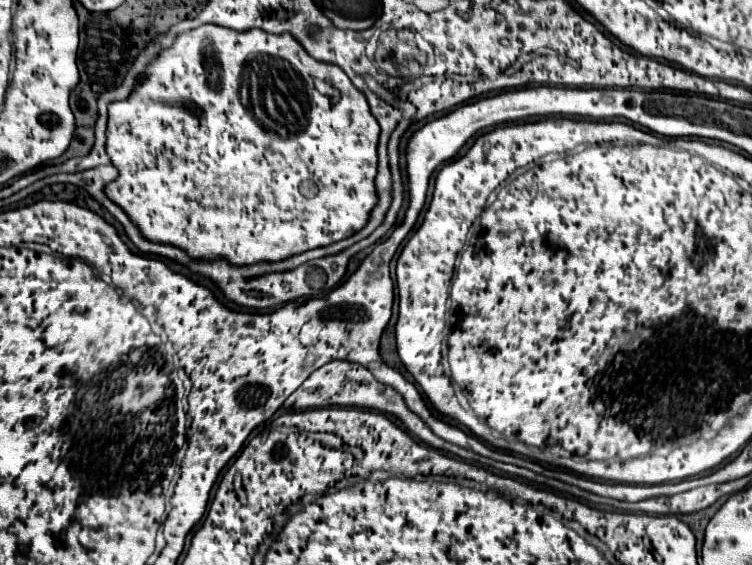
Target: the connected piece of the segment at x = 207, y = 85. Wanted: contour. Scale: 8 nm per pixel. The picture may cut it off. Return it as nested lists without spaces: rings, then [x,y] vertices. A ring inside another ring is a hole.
[[[202,25],[194,31],[188,31],[176,39],[176,43],[162,51],[162,55],[148,65],[146,75],[140,79],[140,85],[132,91],[132,95],[126,101],[112,103],[108,107],[108,141],[106,151],[112,159],[112,163],[118,167],[120,175],[116,181],[106,185],[106,195],[118,203],[128,217],[140,227],[142,235],[152,241],[164,241],[174,243],[188,251],[192,257],[202,259],[214,259],[216,255],[226,257],[234,265],[250,265],[256,261],[280,261],[284,257],[302,253],[306,249],[330,245],[334,241],[340,241],[358,229],[366,225],[368,213],[376,205],[376,189],[374,189],[374,177],[376,177],[376,145],[380,135],[380,125],[370,113],[366,97],[350,83],[346,73],[332,65],[312,59],[302,45],[292,35],[272,35],[264,33],[262,29],[250,29],[244,33],[222,29],[218,25]],[[314,79],[324,79],[334,89],[340,91],[340,99],[332,101],[330,97],[322,95],[314,87]],[[304,181],[312,181],[312,189],[316,189],[312,195],[304,193]]]

